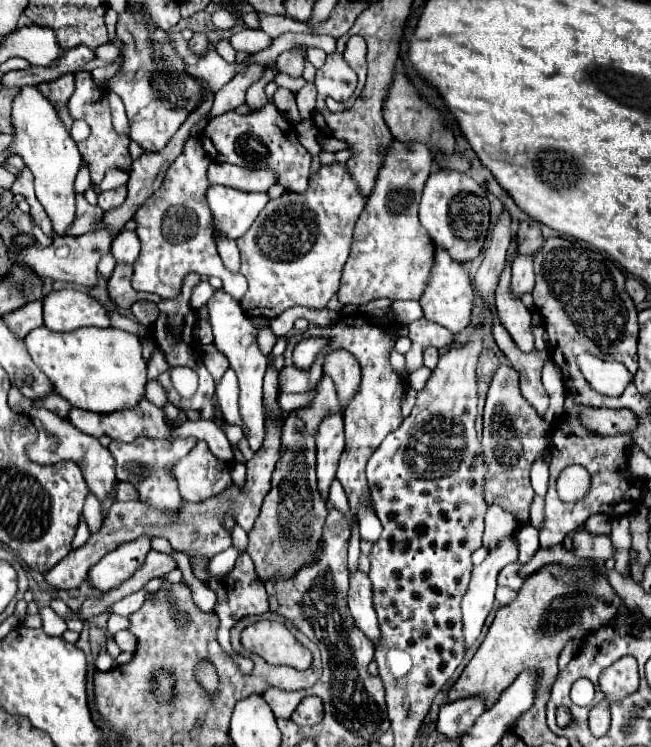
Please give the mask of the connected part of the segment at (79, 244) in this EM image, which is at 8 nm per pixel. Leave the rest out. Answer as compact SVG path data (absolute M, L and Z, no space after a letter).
M99 229L99 231L85 233L81 237L55 237L51 247L35 245L29 249L19 249L17 253L9 251L9 257L13 261L19 261L21 265L31 267L41 277L51 277L59 281L79 283L85 287L95 287L97 285L97 263L105 253L109 253L111 243L113 243L111 235L105 229Z

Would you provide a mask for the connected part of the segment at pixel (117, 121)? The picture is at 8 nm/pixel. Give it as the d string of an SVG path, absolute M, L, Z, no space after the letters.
M107 91L107 99L109 99L111 111L113 111L113 127L115 127L115 131L121 133L121 135L127 135L129 133L129 121L127 121L125 107L123 107L119 95L113 95L111 91Z

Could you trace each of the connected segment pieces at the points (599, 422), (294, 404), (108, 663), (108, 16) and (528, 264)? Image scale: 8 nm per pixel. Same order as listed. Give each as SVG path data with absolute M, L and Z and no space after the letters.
M585 409L583 423L597 435L615 435L635 427L635 415L629 409L611 411L611 409Z
M311 389L311 391L307 391L307 393L299 393L299 395L281 393L281 395L277 397L279 405L281 405L283 411L287 411L287 413L295 413L295 411L301 411L301 409L309 407L309 405L313 403L313 399L315 399L315 389Z
M101 649L101 651L99 651L97 661L95 661L95 667L97 667L97 671L109 671L111 667L115 667L115 661L113 661L111 655L107 653L107 649Z
M108 8L105 14L105 24L108 30L108 42L111 43L115 37L116 24L118 20L118 14L112 9Z
M517 255L513 261L513 293L521 297L527 291L533 291L533 255Z

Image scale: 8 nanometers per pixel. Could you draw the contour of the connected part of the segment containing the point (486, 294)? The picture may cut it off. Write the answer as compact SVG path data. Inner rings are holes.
M505 209L495 227L493 227L493 233L483 249L483 263L477 271L477 275L473 277L473 285L477 287L481 299L483 299L483 305L489 309L495 299L495 289L497 289L497 279L505 267L505 255L507 255L507 249L511 245L511 215L509 211Z

